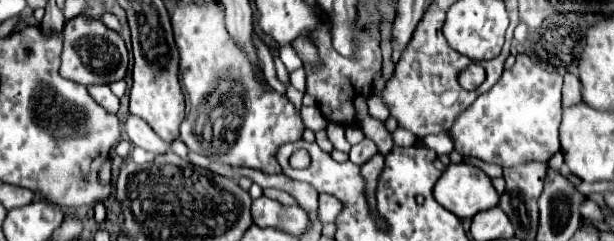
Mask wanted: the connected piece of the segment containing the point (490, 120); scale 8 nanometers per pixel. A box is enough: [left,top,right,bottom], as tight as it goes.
[449,55,563,167]

